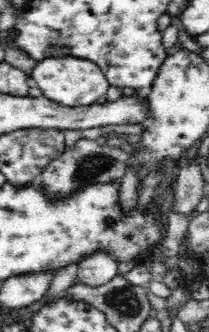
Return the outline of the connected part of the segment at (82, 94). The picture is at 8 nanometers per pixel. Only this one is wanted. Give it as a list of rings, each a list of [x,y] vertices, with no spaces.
[[[47,57],[36,63],[31,77],[36,79],[43,96],[68,108],[97,104],[97,99],[103,97],[110,86],[96,63],[78,57]]]

